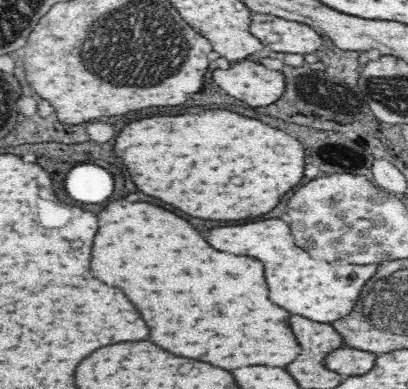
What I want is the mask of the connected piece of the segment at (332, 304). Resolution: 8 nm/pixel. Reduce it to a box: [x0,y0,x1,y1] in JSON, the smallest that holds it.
[205,219,377,323]

